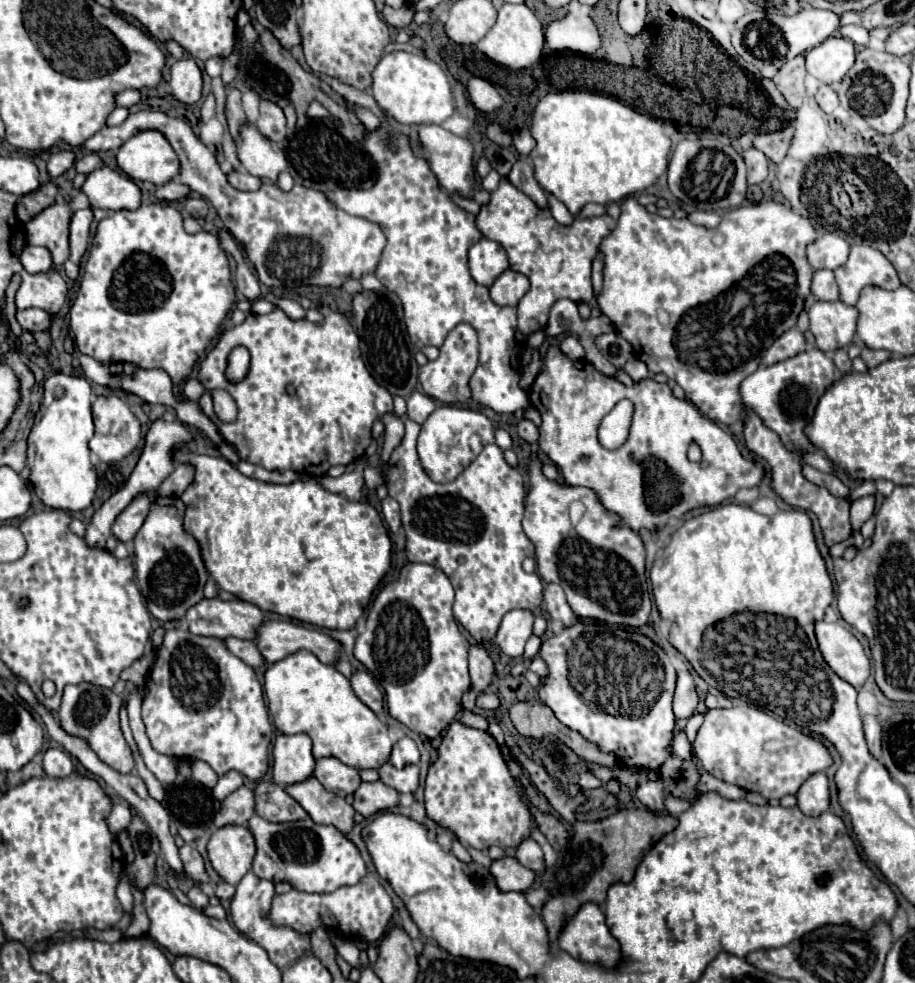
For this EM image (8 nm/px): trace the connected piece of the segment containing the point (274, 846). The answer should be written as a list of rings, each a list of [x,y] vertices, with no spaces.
[[[256,814],[246,826],[256,840],[252,872],[264,880],[288,882],[302,892],[332,892],[340,886],[356,884],[366,876],[366,864],[358,848],[334,826],[316,824],[312,818],[276,824]]]

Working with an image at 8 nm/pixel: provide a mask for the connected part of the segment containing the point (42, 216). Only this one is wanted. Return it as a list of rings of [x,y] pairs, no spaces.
[[[52,204],[26,224],[26,242],[50,250],[54,266],[68,260],[68,224],[72,210],[66,204]]]

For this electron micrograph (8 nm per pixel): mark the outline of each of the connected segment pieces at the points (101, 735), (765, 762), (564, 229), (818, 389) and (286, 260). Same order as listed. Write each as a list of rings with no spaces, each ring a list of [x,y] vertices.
[[[88,682],[68,684],[64,688],[62,706],[58,710],[58,716],[60,716],[60,726],[68,734],[84,738],[104,764],[112,766],[114,770],[118,770],[122,774],[128,774],[134,770],[134,756],[132,756],[132,750],[120,728],[118,712],[122,706],[124,706],[124,698],[110,688],[102,688],[102,686],[88,684]]]
[[[732,706],[732,708],[708,710],[706,720],[700,726],[698,736],[694,740],[694,750],[696,750],[696,756],[702,764],[702,768],[708,774],[712,774],[714,778],[718,778],[722,782],[740,786],[746,792],[756,792],[756,794],[764,796],[766,800],[780,800],[786,794],[796,794],[798,788],[802,786],[802,782],[810,774],[822,772],[832,764],[832,758],[830,758],[828,750],[822,746],[822,742],[786,726],[784,722],[768,716],[766,712],[762,712],[754,706]]]
[[[502,178],[498,188],[490,194],[490,202],[480,208],[476,216],[476,228],[490,240],[504,246],[510,262],[510,270],[528,276],[530,290],[518,302],[518,330],[532,334],[544,330],[548,324],[550,308],[556,300],[570,298],[572,302],[590,302],[592,260],[598,252],[598,244],[616,226],[608,214],[598,218],[576,218],[570,226],[562,226],[554,220],[548,208],[538,208],[524,192],[514,188],[508,178]]]
[[[812,348],[812,350],[804,350],[796,356],[792,356],[788,360],[782,360],[778,364],[760,366],[754,374],[750,374],[740,384],[740,394],[742,394],[744,406],[754,410],[764,420],[764,424],[782,438],[782,442],[788,450],[804,448],[804,450],[814,452],[816,448],[804,436],[804,426],[814,416],[818,398],[824,394],[824,390],[836,378],[838,378],[838,374],[836,374],[836,366],[834,366],[832,358],[826,352]]]
[[[136,112],[120,126],[100,128],[84,142],[84,148],[90,152],[116,150],[132,132],[146,128],[164,132],[180,158],[178,180],[214,204],[224,226],[246,250],[250,262],[256,266],[260,282],[268,288],[296,288],[300,284],[340,286],[346,278],[360,278],[366,272],[374,272],[386,246],[384,232],[378,224],[336,208],[326,194],[304,186],[294,186],[288,194],[276,184],[262,184],[256,192],[232,188],[214,154],[198,140],[192,128],[178,118],[170,118],[162,112]]]

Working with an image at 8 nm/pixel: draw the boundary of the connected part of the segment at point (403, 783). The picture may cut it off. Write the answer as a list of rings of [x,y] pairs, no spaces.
[[[386,762],[378,768],[378,774],[384,784],[388,784],[398,792],[414,792],[418,788],[418,766],[408,766],[398,770],[392,768],[390,762]]]

